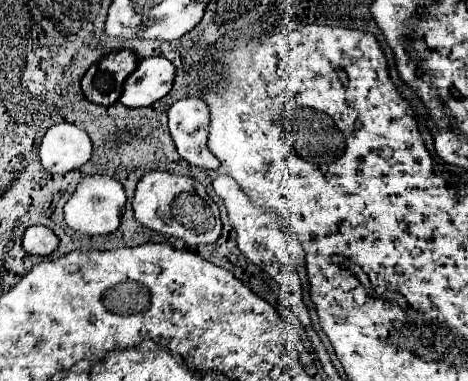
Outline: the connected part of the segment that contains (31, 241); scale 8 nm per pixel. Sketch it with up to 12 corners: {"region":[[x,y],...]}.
{"region":[[47,226],[23,234],[27,254],[49,256],[59,238]]}

